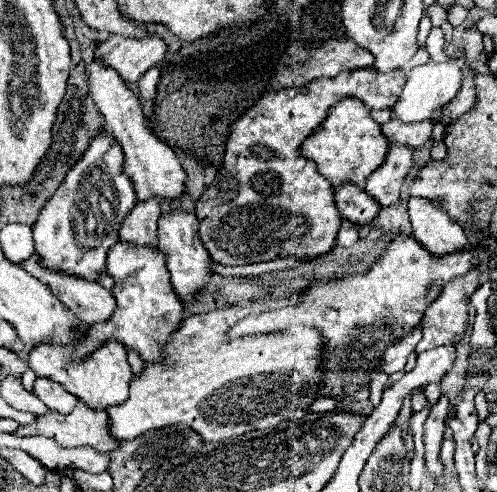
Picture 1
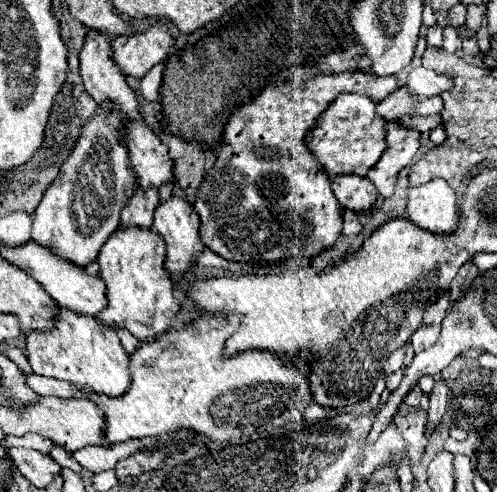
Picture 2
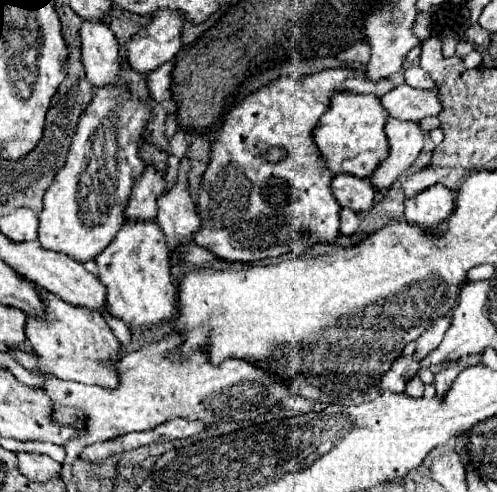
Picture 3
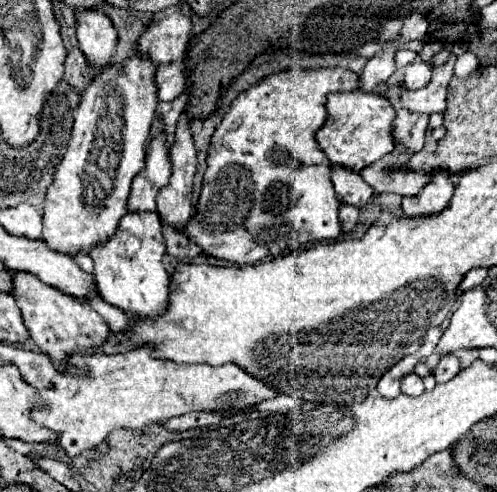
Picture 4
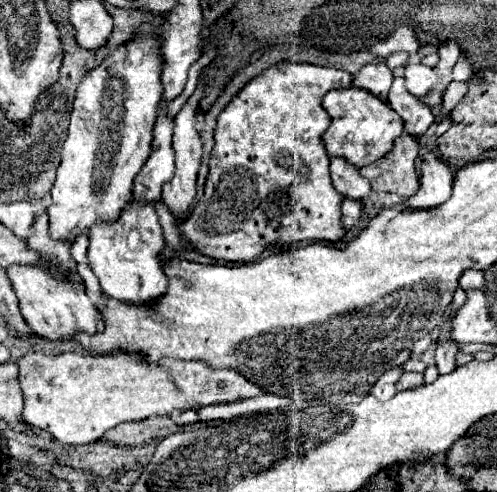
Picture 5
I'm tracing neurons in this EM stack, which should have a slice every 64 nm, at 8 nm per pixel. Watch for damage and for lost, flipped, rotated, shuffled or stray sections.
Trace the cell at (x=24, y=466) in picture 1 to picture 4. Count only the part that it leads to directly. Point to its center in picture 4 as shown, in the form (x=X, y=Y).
(x=62, y=473)

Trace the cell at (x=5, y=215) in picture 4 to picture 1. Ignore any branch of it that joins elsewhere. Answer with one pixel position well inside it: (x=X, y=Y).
(x=17, y=241)

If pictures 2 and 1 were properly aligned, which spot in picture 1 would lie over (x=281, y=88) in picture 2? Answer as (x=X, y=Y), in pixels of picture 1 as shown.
(x=281, y=87)

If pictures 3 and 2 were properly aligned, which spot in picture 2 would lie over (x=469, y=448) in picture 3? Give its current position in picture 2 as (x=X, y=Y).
(x=464, y=455)

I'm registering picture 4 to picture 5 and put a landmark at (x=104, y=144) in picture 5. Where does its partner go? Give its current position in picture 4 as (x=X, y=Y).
(x=104, y=144)

